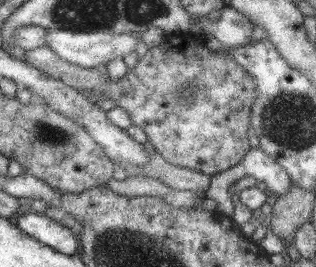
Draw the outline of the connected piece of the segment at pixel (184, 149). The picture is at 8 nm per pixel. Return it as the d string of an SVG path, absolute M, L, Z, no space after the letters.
M190 32L165 36L159 46L148 49L122 77L115 80L109 78L109 82L96 68L83 68L68 63L48 46L26 49L24 58L32 67L74 89L92 90L100 85L101 92L115 103L112 109L106 111L108 122L122 130L126 130L130 125L140 127L147 139L146 144L151 145L172 165L212 176L240 163L250 148L246 133L251 127L250 110L257 94L255 79L234 61L227 48L221 47L216 51L210 51L204 46L201 37Z

